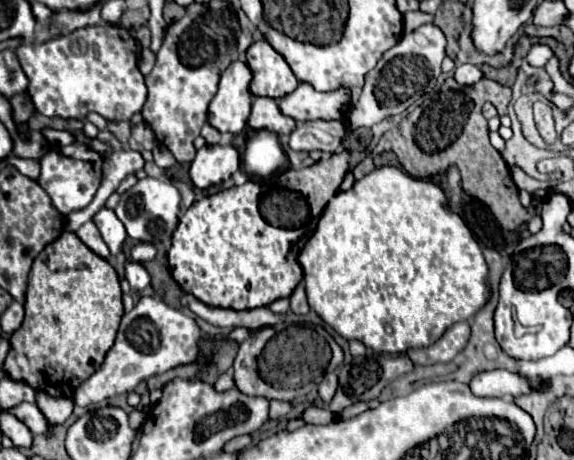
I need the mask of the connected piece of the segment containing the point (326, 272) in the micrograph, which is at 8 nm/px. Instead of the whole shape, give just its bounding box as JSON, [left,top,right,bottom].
[299,167,491,355]

